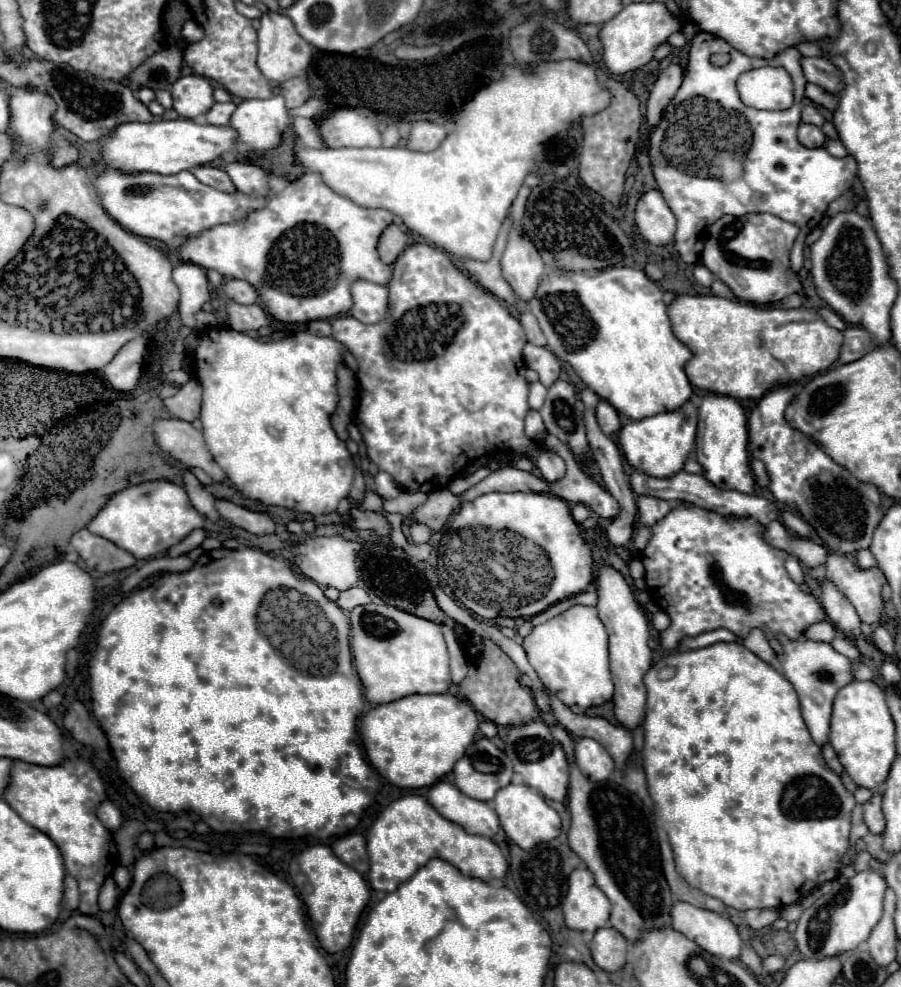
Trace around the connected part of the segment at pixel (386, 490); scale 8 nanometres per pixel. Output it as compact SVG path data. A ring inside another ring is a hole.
M379 471L375 475L375 491L383 499L393 499L393 497L397 497L401 493L401 487L391 479L391 475L387 475L385 471ZM391 483L393 483L393 491L391 491Z

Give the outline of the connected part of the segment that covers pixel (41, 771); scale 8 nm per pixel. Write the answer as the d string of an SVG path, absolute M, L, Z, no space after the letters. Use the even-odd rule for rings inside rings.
M67 759L57 767L39 767L23 761L13 761L11 779L5 789L5 801L33 827L47 833L55 845L59 847L65 871L79 881L81 903L79 911L83 915L97 915L97 893L105 879L105 871L101 867L105 841L113 841L111 831L103 827L103 823L95 815L95 807L105 799L105 787L99 773L83 759ZM89 867L93 877L79 879L79 869Z

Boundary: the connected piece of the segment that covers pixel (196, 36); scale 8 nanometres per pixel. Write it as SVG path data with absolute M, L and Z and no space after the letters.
M187 21L183 25L183 37L187 39L187 43L193 43L193 41L199 41L203 37L203 29L195 23L195 21Z

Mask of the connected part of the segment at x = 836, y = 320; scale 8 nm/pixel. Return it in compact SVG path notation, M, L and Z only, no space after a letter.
M819 307L817 309L817 314L820 315L829 326L838 330L844 330L848 327L845 321L843 321L843 319L841 319L837 313L828 307Z

